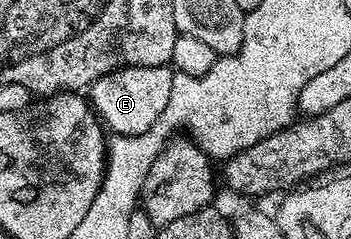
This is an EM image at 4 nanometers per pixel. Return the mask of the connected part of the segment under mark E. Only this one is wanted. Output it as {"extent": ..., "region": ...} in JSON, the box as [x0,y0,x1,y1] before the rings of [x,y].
{"extent":[89,65,176,137],"region":[[[126,65],[124,69],[115,69],[113,72],[97,78],[89,86],[89,100],[92,109],[95,111],[95,116],[112,134],[120,137],[136,137],[145,131],[149,131],[149,127],[153,127],[157,123],[157,119],[161,119],[161,115],[169,103],[169,95],[173,92],[175,74],[176,70],[171,65],[162,65],[161,67]]]}

